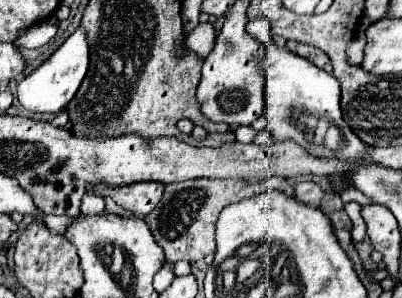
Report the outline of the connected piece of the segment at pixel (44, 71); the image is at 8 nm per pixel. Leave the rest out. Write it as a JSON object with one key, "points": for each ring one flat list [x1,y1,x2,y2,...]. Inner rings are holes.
{"points":[[78,28,40,68,26,76,18,84,18,100,30,112,60,112,76,96,84,76,88,72,88,42,82,28]]}

